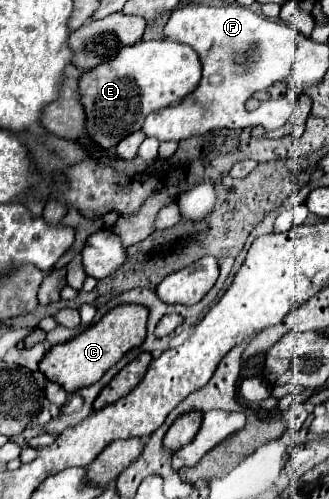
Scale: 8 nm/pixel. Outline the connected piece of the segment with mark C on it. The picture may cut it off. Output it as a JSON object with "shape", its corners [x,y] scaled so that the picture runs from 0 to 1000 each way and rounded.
{"shape":[[[368,609],[331,621],[295,649],[271,653],[258,665],[246,665],[234,677],[161,693],[137,717],[119,725],[119,741],[155,762],[191,774],[210,790],[228,782],[246,782],[252,774],[277,774],[307,754],[350,733],[368,713],[380,713],[392,701],[422,697],[441,685],[447,669],[447,629],[453,621],[429,609]]]}

